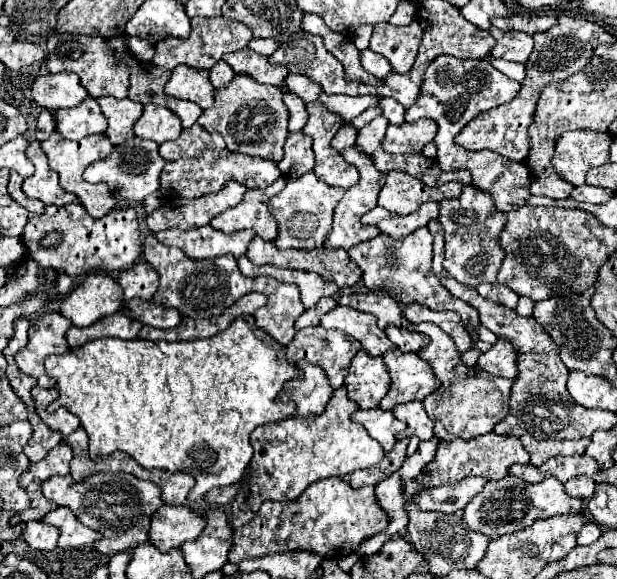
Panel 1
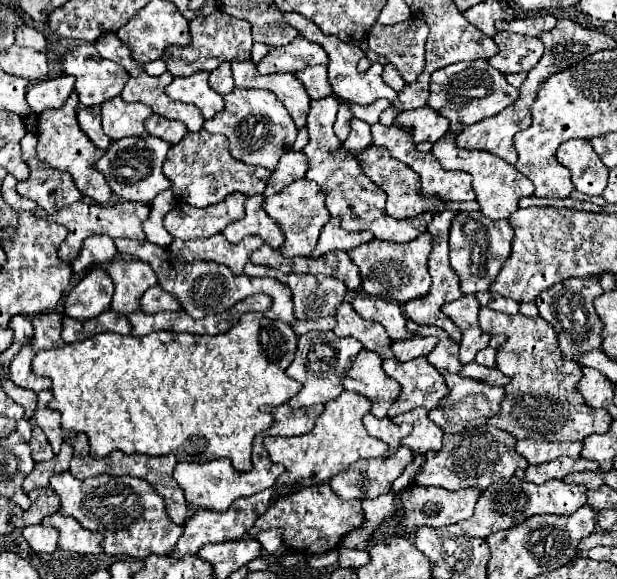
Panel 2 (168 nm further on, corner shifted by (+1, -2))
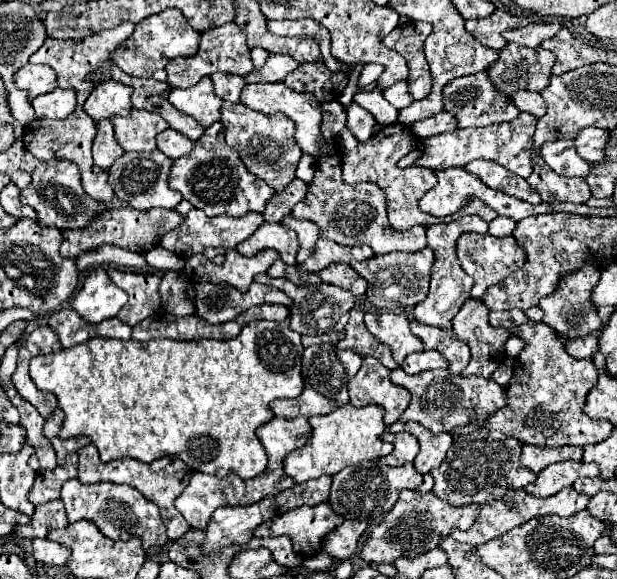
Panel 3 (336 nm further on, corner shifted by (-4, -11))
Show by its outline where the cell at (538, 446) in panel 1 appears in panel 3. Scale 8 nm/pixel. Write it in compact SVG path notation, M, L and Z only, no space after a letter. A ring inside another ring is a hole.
M523 445L523 453L521 453L521 465L525 465L527 469L535 473L541 473L551 463L559 463L567 459L583 461L583 449L581 447L547 449L547 447L537 447L537 445Z

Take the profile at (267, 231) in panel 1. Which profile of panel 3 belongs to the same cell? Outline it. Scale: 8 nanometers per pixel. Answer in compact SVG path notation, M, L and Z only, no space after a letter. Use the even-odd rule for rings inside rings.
M263 223L249 239L245 239L243 243L237 245L237 251L245 257L251 257L255 253L259 253L261 249L275 249L279 253L279 257L289 263L295 265L295 255L297 255L297 235L295 231L283 227L283 225L271 225L271 223Z

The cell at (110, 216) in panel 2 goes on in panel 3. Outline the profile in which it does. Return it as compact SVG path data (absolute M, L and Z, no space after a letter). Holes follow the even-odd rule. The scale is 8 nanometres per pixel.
M131 207L111 209L111 211L107 209L105 213L97 215L83 229L61 231L64 241L60 247L60 253L65 258L77 257L81 251L93 249L103 243L111 243L111 245L117 245L117 247L123 247L123 249L135 251L135 253L147 253L159 245L159 241L165 233L169 233L173 227L177 227L181 223L183 223L183 215L179 215L173 209L149 209L149 211L137 211Z

